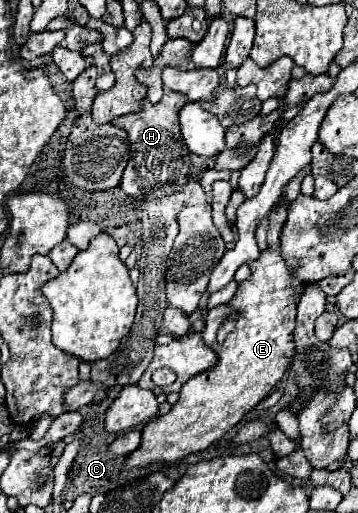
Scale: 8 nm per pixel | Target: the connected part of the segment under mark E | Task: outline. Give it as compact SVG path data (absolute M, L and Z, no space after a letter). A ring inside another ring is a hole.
M307 165L283 187L283 203L279 203L269 217L267 249L261 251L257 261L247 263L251 267L251 277L239 283L239 289L229 303L211 309L205 317L203 337L205 343L219 355L219 363L213 369L191 377L191 381L183 385L179 401L171 407L171 411L143 427L141 447L127 457L127 467L145 467L155 461L171 463L189 453L207 449L213 441L221 439L231 427L235 427L247 411L265 399L289 369L295 355L293 329L297 303L305 287L293 279L293 269L289 269L281 255L279 233L283 229L283 221L287 219L287 205L301 193L301 181L309 175L309 171L311 167ZM227 311L237 311L239 315L227 339L217 343L217 329L225 321Z

